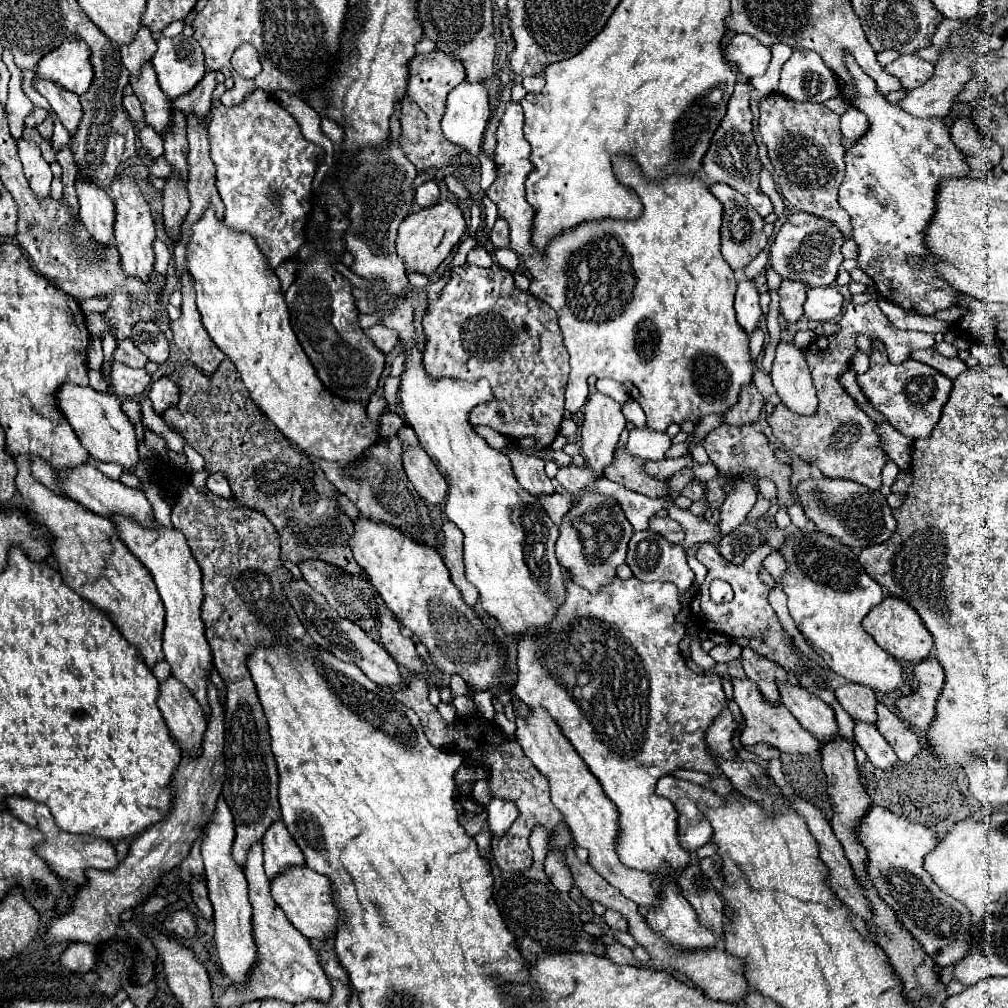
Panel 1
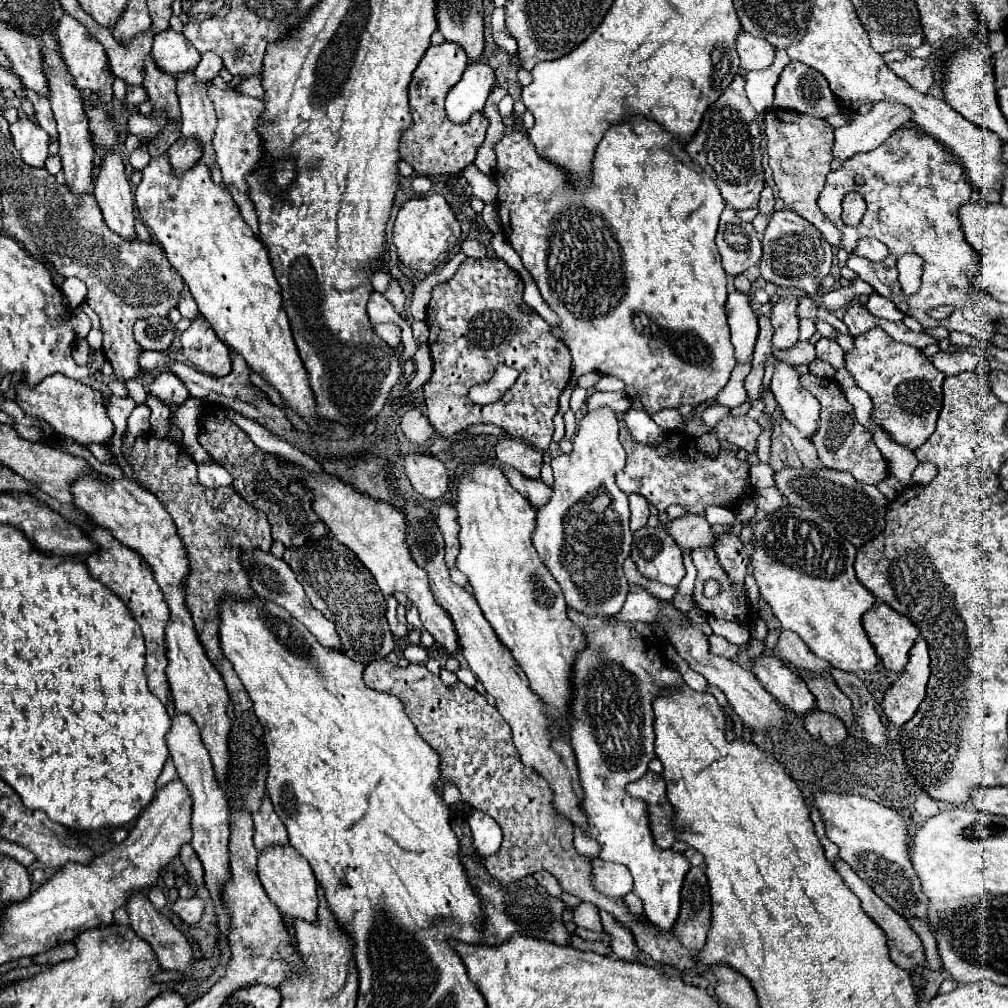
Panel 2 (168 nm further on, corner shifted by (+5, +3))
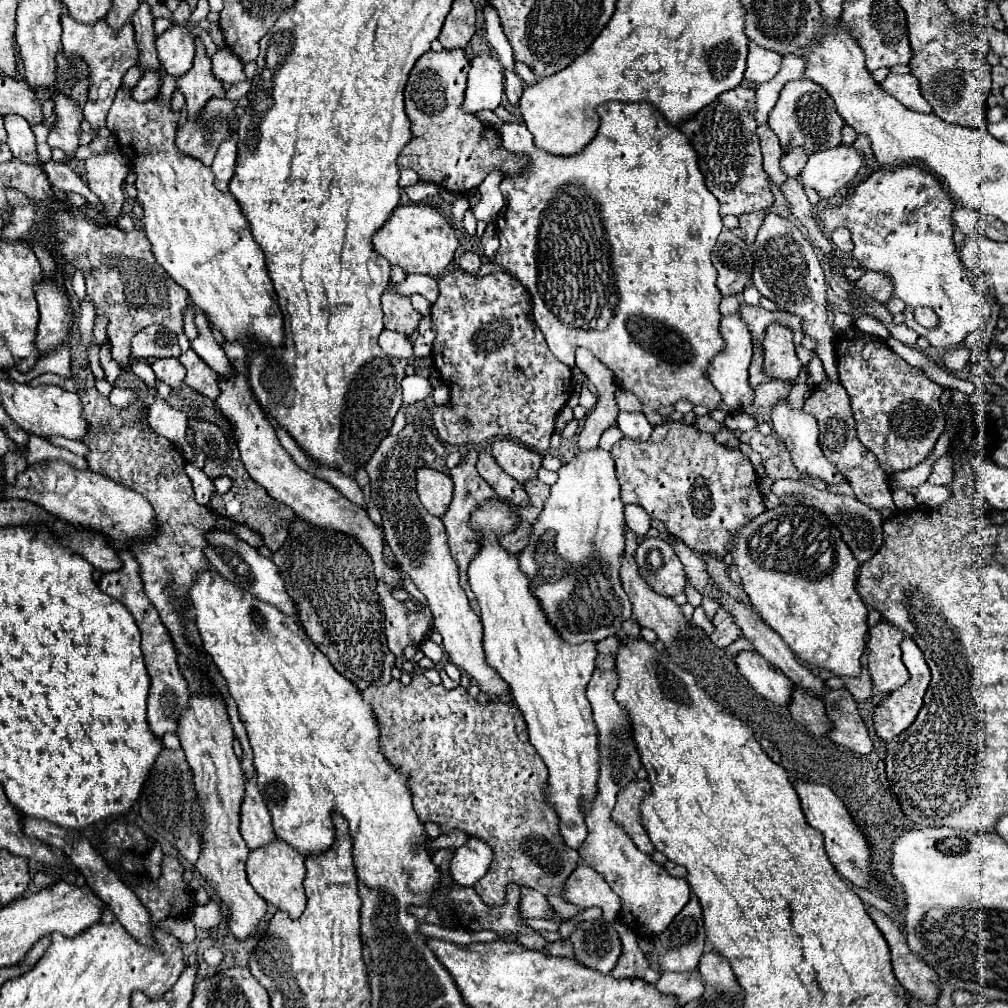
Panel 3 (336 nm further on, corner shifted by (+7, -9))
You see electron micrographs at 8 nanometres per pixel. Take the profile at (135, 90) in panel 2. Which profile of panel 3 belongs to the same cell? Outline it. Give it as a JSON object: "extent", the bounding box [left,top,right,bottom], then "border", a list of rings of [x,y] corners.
{"extent":[130,72,160,102],"border":[[[146,72],[140,82],[132,88],[130,96],[136,100],[136,102],[148,102],[152,100],[160,90],[160,74],[158,72]]]}

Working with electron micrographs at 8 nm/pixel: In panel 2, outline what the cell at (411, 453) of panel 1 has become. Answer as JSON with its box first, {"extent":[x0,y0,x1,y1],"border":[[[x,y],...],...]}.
{"extent":[404,454,448,500],"border":[[[410,454],[404,460],[404,468],[414,490],[422,496],[436,500],[448,490],[448,470],[438,458],[428,454]]]}

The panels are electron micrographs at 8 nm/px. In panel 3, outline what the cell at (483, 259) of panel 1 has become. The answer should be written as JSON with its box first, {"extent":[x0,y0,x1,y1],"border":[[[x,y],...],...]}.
{"extent":[460,252,480,272],"border":[[[464,252],[462,256],[460,256],[460,268],[462,270],[468,270],[468,272],[476,272],[478,268],[480,268],[480,258],[478,258],[478,254],[474,254],[474,252]]]}

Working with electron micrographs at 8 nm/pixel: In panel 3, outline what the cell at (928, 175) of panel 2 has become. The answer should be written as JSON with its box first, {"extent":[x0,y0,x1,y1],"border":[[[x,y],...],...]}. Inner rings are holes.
{"extent":[818,164,990,350],"border":[[[918,164],[900,168],[880,168],[872,172],[864,182],[860,182],[856,186],[856,192],[848,194],[840,204],[834,206],[828,204],[818,212],[820,228],[826,236],[830,236],[836,228],[850,230],[854,242],[854,250],[850,252],[850,256],[856,262],[860,262],[860,268],[864,268],[866,272],[880,272],[892,280],[894,286],[892,296],[906,302],[904,324],[918,332],[920,336],[926,336],[934,348],[944,350],[960,346],[966,336],[970,336],[974,330],[982,328],[990,320],[990,304],[970,284],[966,268],[958,258],[958,250],[952,238],[954,236],[952,212],[954,204],[952,200],[948,200],[948,192],[944,192],[944,188],[936,184],[936,176],[928,176],[928,172],[924,172],[924,168],[920,168]],[[916,306],[930,306],[938,314],[940,326],[934,330],[922,328],[912,314]]]}

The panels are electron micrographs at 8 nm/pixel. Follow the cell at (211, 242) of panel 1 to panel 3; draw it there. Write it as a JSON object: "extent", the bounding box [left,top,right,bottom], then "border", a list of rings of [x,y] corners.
{"extent":[106,86,284,348],"border":[[[124,86],[116,92],[114,104],[106,118],[108,130],[116,134],[119,149],[136,172],[136,202],[144,210],[142,226],[152,244],[156,262],[174,278],[174,282],[178,282],[188,292],[192,304],[206,314],[208,322],[214,328],[218,328],[228,342],[242,340],[246,348],[250,348],[252,342],[258,348],[280,348],[280,344],[284,344],[284,318],[280,316],[280,306],[264,264],[264,254],[260,252],[260,246],[254,242],[250,226],[244,214],[240,212],[236,198],[228,192],[220,192],[214,186],[214,174],[210,168],[182,154],[176,148],[174,138],[178,118],[180,116],[174,114],[168,104],[164,106],[154,100],[144,104],[134,102],[130,98],[130,90]]]}

